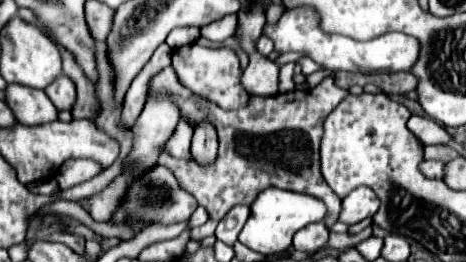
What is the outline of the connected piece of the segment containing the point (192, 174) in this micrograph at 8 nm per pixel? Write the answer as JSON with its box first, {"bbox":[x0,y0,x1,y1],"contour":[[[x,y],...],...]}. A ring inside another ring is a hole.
{"bbox":[151,67,349,227],"contour":[[[165,67],[159,75],[153,77],[151,89],[169,93],[181,107],[181,113],[189,115],[189,119],[199,121],[203,117],[217,127],[219,153],[213,165],[201,165],[193,157],[175,159],[167,153],[159,155],[159,163],[175,173],[183,189],[193,193],[193,197],[199,201],[201,207],[207,209],[213,221],[223,219],[223,215],[233,205],[239,203],[251,205],[255,197],[267,187],[279,187],[287,191],[313,195],[321,199],[327,207],[325,225],[333,227],[339,221],[341,199],[329,189],[329,185],[321,175],[319,143],[321,143],[323,121],[327,113],[333,107],[337,107],[349,95],[349,91],[339,89],[331,77],[323,79],[317,87],[309,91],[295,89],[291,93],[279,93],[271,97],[251,95],[243,109],[233,109],[233,111],[225,111],[219,105],[213,105],[211,101],[205,101],[203,97],[197,97],[197,93],[185,89],[171,67]]]}

